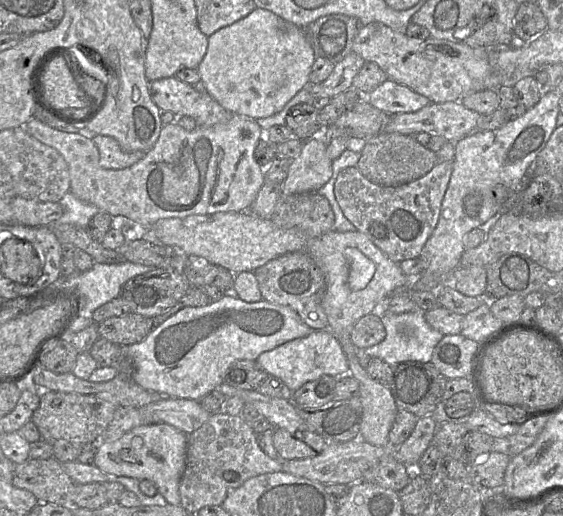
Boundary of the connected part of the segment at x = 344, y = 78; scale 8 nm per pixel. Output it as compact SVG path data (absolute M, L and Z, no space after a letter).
M351 52L334 65L325 81L320 84L308 84L307 89L314 97L332 99L353 87L353 79L365 62L359 55Z

